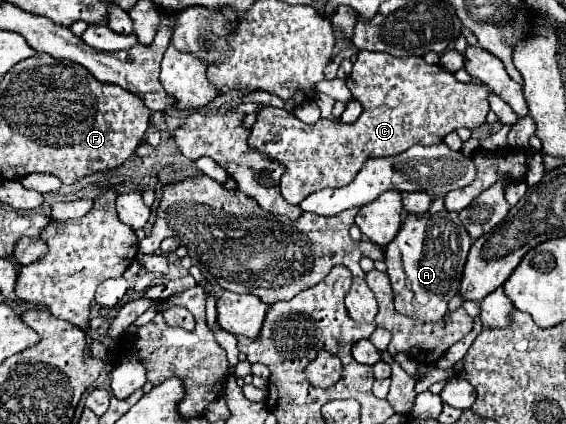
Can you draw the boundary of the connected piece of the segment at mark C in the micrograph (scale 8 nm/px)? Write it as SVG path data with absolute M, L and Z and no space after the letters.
M360 51L350 77L346 79L346 85L350 93L358 97L358 101L362 103L362 115L350 125L338 123L332 119L318 119L314 125L306 125L292 111L278 109L272 105L262 105L256 111L258 119L252 125L248 147L284 165L284 173L280 177L280 191L282 191L282 197L292 205L300 205L302 199L306 199L314 191L348 185L368 159L392 157L410 149L412 145L436 145L444 139L444 135L460 127L476 129L486 121L486 113L490 111L486 85L460 83L444 67L428 65L422 57L416 57L416 55L394 57L386 53Z

